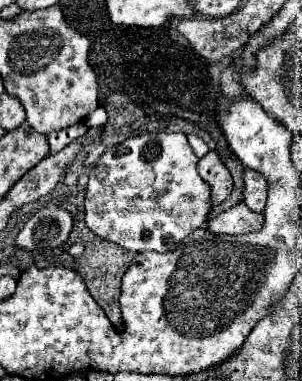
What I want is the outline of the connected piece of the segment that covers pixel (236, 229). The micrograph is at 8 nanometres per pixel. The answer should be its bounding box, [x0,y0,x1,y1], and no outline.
[208,203,264,235]

